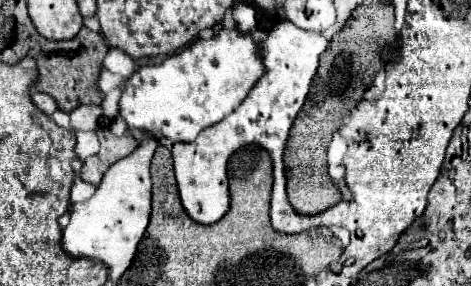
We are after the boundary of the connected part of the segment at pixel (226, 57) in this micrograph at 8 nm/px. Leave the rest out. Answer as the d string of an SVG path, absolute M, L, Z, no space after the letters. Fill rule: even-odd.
M236 28L220 30L216 36L184 48L180 54L174 54L162 62L162 66L142 66L126 82L120 98L120 116L128 128L140 128L152 132L154 138L170 138L178 142L192 142L196 134L204 128L220 122L224 116L234 112L242 100L248 96L256 80L264 74L260 48L252 42L250 34L238 34Z

